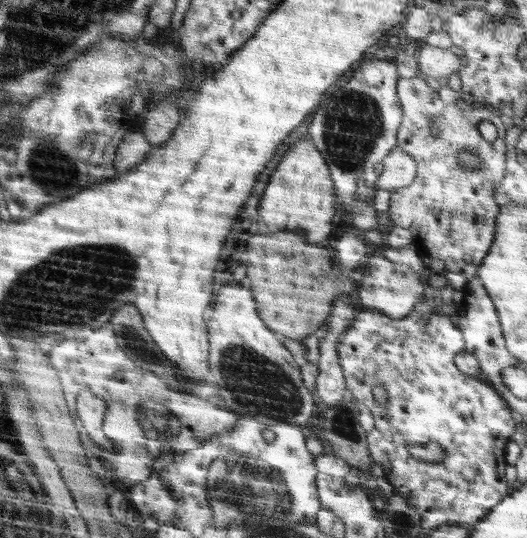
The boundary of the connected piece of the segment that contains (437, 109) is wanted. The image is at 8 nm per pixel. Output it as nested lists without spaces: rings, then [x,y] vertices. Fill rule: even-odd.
[[[421,74],[412,78],[402,78],[397,83],[397,96],[401,110],[404,112],[404,121],[401,123],[400,133],[397,135],[397,148],[413,156],[418,164],[413,182],[391,194],[389,211],[384,219],[390,219],[396,226],[409,229],[412,233],[412,245],[418,249],[418,255],[426,261],[426,269],[431,273],[445,275],[448,272],[460,274],[462,277],[472,278],[477,275],[486,254],[492,249],[496,238],[497,215],[500,214],[498,201],[494,191],[501,185],[505,177],[506,144],[504,136],[507,127],[500,120],[498,112],[474,109],[462,110],[456,105],[446,105],[438,92],[421,78]],[[480,121],[490,121],[497,127],[498,135],[494,141],[486,141],[478,130]],[[431,125],[438,126],[439,132],[435,136],[430,130]],[[461,151],[473,151],[480,159],[481,166],[473,172],[467,172],[459,164]]]

